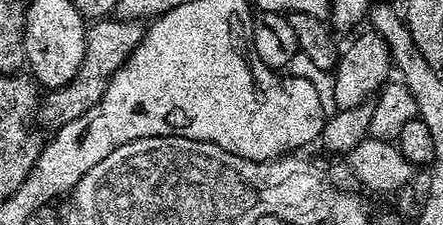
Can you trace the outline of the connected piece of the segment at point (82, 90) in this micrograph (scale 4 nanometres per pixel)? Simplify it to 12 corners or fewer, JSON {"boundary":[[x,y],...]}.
{"boundary":[[136,19],[88,24],[85,56],[66,87],[40,100],[56,133],[103,97],[145,36]]}

